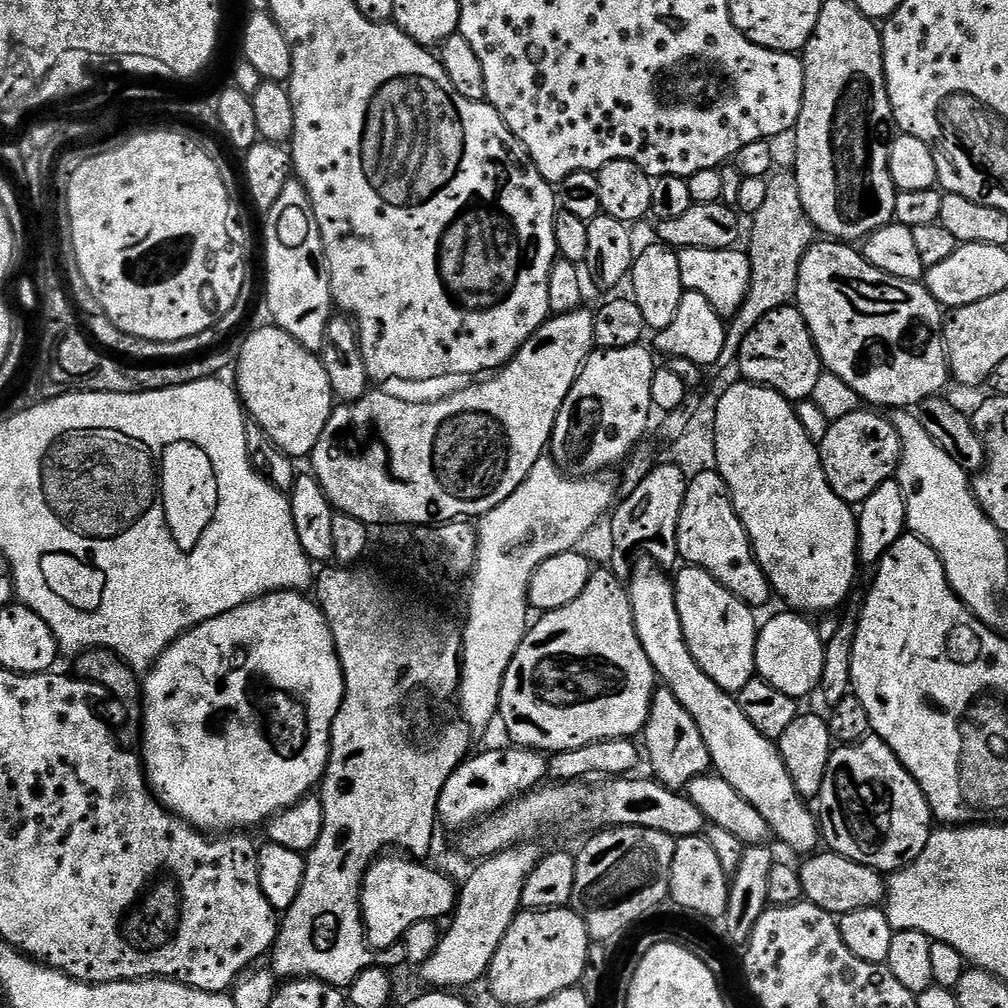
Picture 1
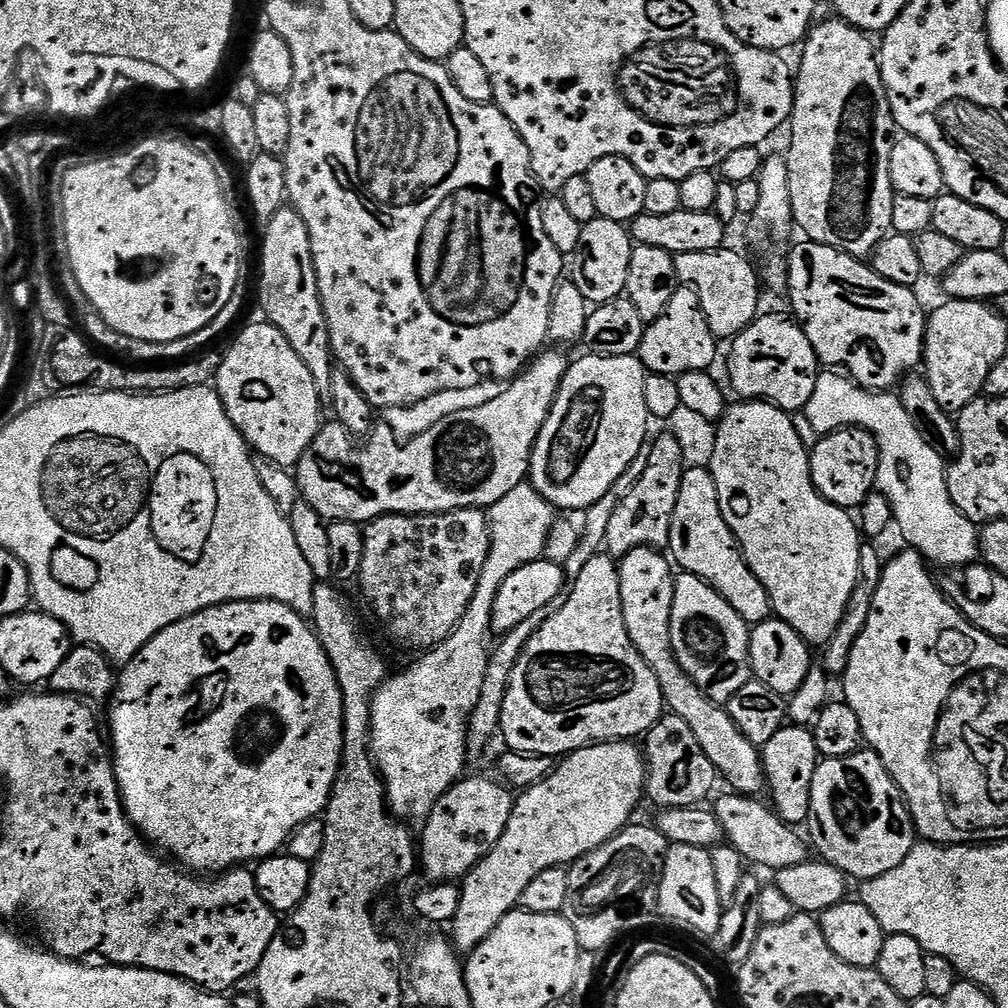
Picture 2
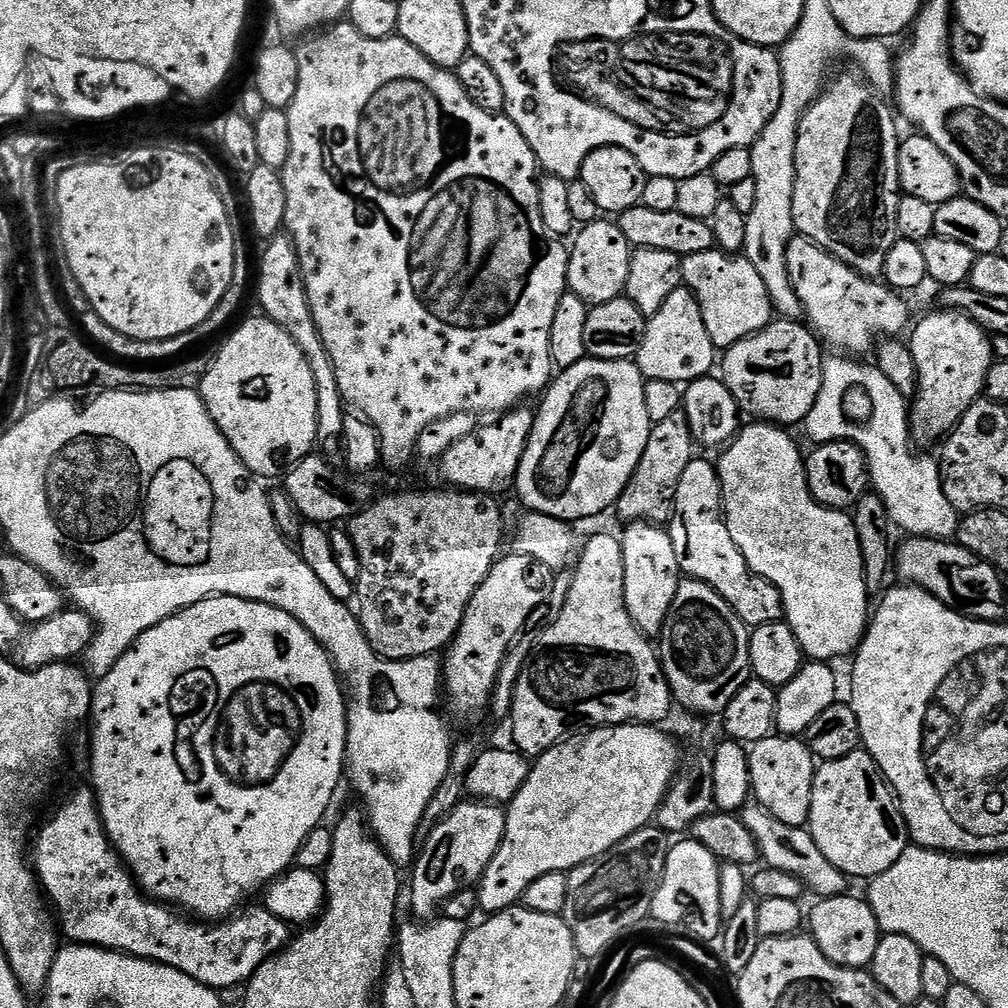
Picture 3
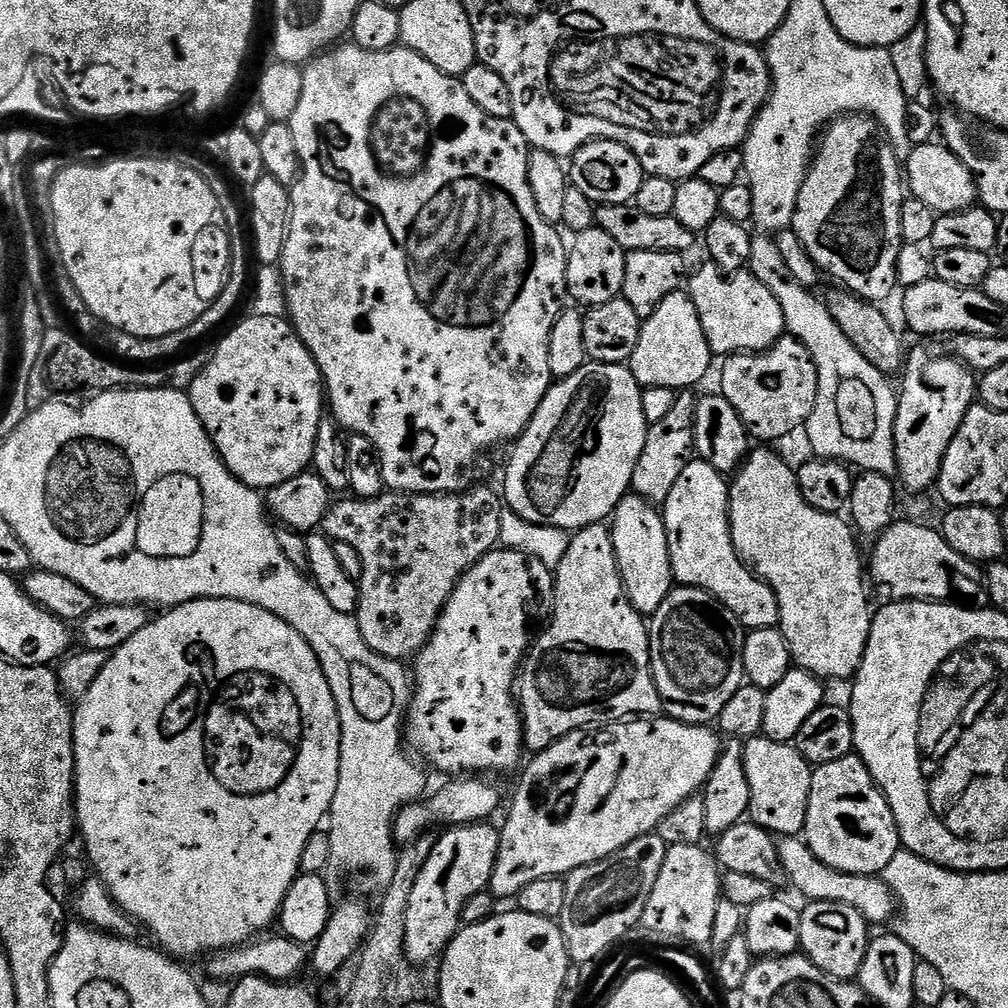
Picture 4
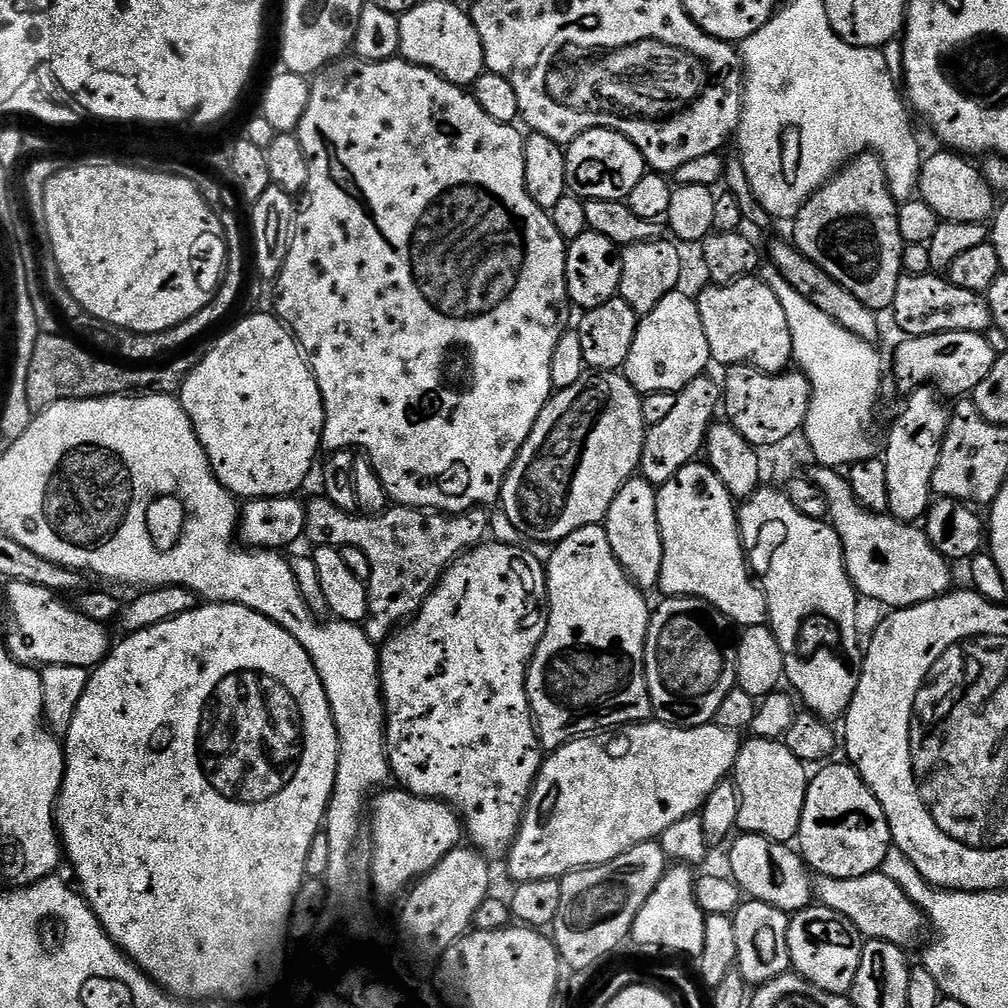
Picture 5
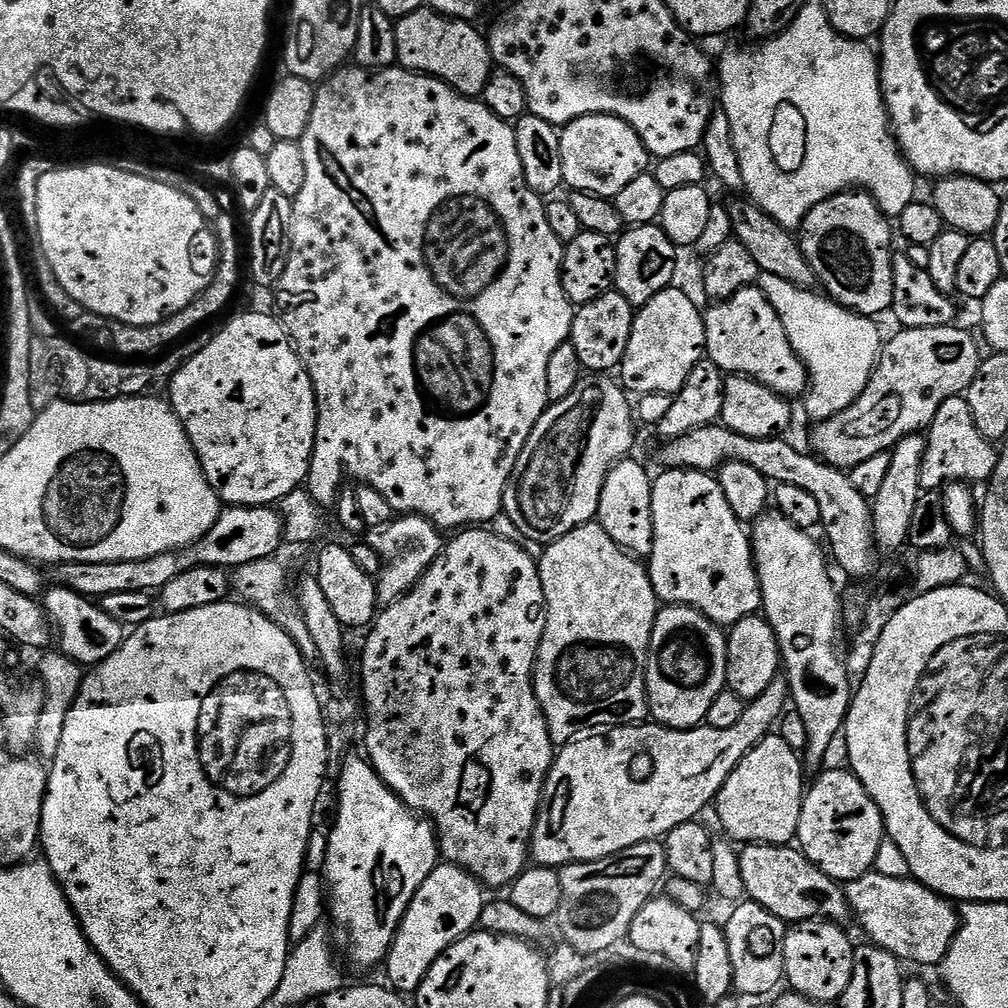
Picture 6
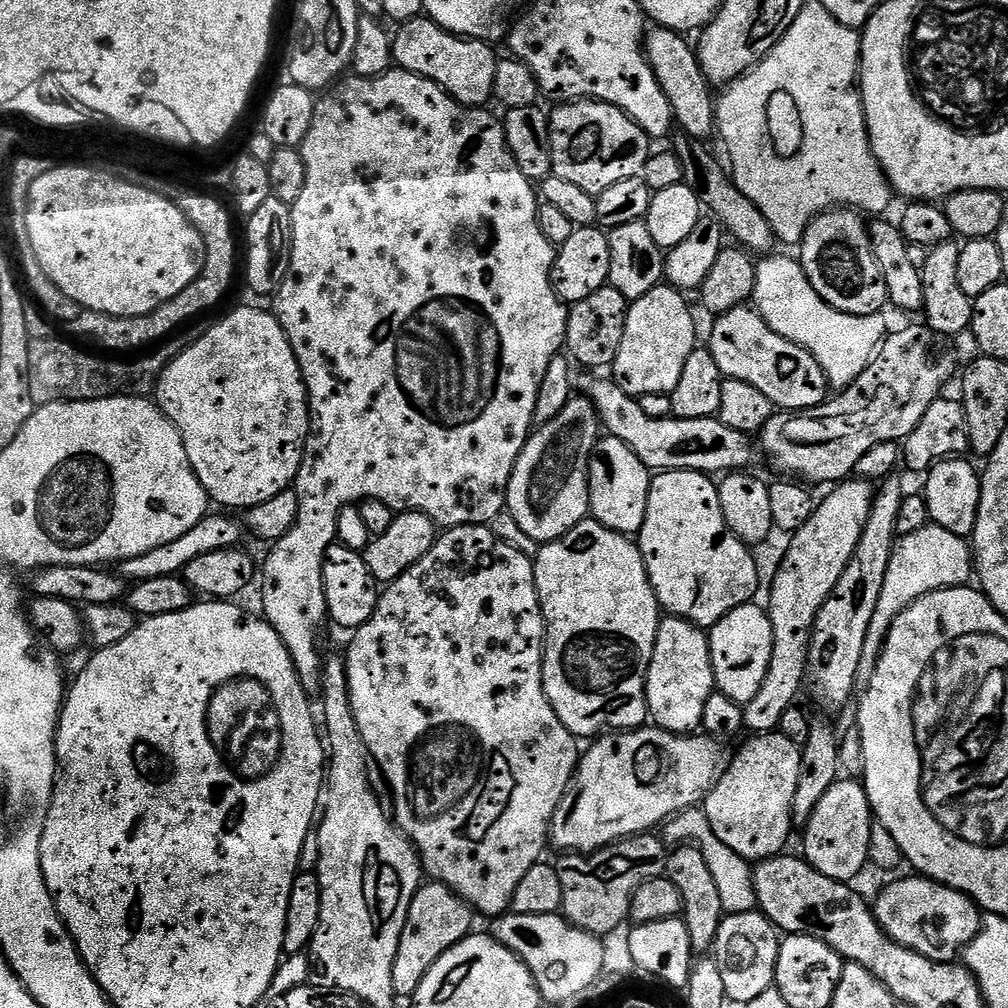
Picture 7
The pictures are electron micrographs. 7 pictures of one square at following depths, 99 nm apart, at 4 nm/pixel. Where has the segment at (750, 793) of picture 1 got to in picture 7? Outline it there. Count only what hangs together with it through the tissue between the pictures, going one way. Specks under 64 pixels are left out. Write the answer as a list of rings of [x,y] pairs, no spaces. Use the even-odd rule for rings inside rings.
[[[604,434],[592,451],[588,467],[588,506],[591,515],[602,526],[626,537],[639,533],[642,522],[646,518],[646,502],[648,491],[652,485],[653,473],[618,438]]]

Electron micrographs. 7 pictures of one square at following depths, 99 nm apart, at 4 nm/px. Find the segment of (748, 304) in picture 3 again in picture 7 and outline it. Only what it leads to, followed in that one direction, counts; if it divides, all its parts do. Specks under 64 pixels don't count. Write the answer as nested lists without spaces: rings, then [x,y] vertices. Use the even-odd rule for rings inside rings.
[[[755,307],[735,308],[715,317],[714,323],[716,325],[712,328],[712,337],[706,341],[706,347],[714,354],[714,362],[718,362],[718,370],[722,370],[722,374],[727,379],[741,380],[754,386],[754,390],[762,390],[762,394],[770,398],[773,406],[790,412],[816,408],[829,399],[830,385],[822,366],[818,366],[818,362],[802,346],[774,334],[774,330],[770,330],[770,326],[766,326],[766,322],[757,314]]]

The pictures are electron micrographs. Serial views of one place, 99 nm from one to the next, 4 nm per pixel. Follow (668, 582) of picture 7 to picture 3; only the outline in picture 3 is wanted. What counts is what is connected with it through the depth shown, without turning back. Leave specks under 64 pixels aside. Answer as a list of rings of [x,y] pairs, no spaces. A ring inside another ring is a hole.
[[[694,458],[690,466],[686,466],[682,482],[678,482],[670,531],[681,573],[685,577],[709,584],[749,629],[778,624],[784,620],[784,603],[779,590],[752,573],[746,558],[742,558],[738,546],[734,546],[734,538],[730,538],[728,523],[724,521],[722,511],[720,473],[713,461],[711,464],[708,460]]]

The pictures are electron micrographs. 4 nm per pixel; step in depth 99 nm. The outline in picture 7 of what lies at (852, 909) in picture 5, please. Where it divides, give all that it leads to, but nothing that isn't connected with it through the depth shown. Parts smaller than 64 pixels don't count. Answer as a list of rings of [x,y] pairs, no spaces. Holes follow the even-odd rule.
[[[912,874],[909,880],[896,880],[893,884],[886,885],[881,890],[880,897],[874,900],[874,911],[876,921],[891,940],[943,964],[955,961],[968,944],[974,942],[974,938],[980,933],[982,923],[982,909],[970,897],[919,874]]]

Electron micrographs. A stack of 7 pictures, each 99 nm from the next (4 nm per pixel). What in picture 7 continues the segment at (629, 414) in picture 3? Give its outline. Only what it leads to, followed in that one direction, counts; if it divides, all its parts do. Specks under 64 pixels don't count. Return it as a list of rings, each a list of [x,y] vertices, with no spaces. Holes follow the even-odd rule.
[[[583,394],[571,400],[554,422],[539,425],[529,435],[508,483],[506,511],[532,540],[547,542],[562,538],[589,515],[588,467],[601,435],[596,407]]]

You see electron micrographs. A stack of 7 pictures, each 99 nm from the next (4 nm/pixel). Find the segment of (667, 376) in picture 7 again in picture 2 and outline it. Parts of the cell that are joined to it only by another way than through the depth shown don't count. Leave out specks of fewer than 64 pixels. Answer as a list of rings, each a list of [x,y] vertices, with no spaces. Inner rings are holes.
[[[681,286],[674,290],[670,306],[662,310],[653,324],[645,327],[638,355],[649,373],[657,372],[663,376],[679,378],[687,372],[709,371],[716,360],[716,344],[718,338],[706,322],[706,314],[695,288]]]

